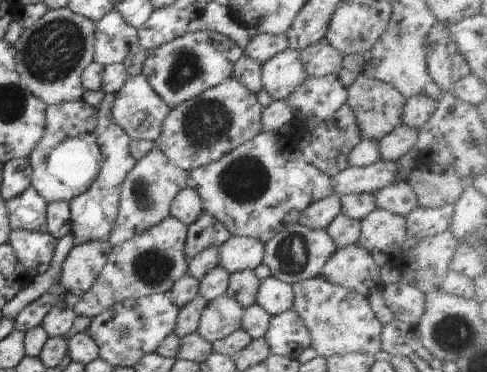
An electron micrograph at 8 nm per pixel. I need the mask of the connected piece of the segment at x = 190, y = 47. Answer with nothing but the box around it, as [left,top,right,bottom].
[140,30,243,109]

